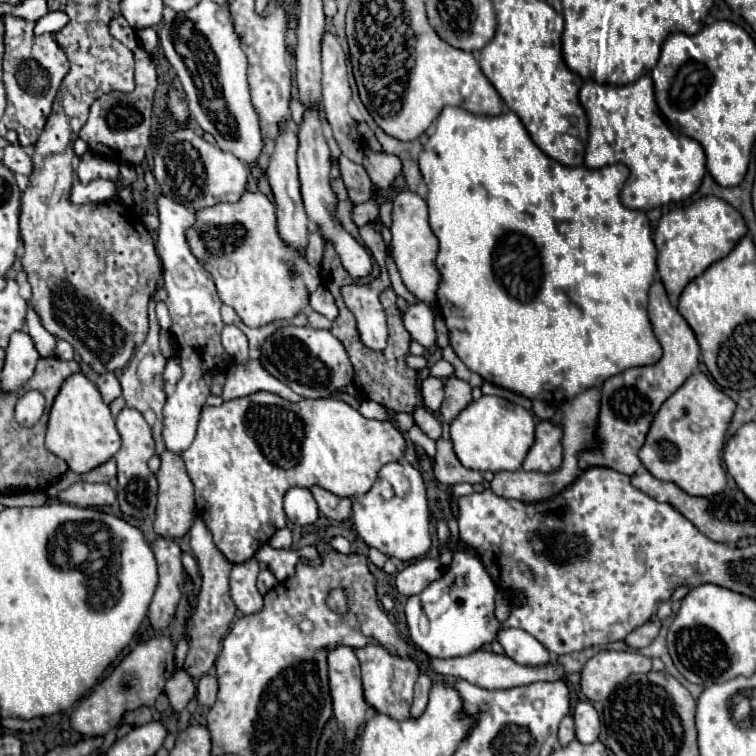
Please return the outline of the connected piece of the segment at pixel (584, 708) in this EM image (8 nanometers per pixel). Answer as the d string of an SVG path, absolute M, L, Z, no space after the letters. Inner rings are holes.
M579 701L573 711L573 717L575 717L577 739L581 743L595 743L601 731L601 721L595 707L589 701Z

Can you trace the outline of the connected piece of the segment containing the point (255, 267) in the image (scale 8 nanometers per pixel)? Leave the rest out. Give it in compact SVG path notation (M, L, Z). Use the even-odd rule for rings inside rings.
M247 191L239 203L219 203L197 211L197 221L187 231L187 241L199 263L211 271L221 301L231 305L247 327L263 327L273 321L293 319L295 315L307 311L309 295L321 285L319 271L313 269L301 253L297 253L279 237L275 205L263 193Z

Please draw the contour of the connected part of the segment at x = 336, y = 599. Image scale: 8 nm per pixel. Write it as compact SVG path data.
M335 589L335 591L329 595L327 603L329 603L329 607L331 607L333 611L345 613L345 611L347 611L347 595L345 595L345 591L343 591L343 589Z

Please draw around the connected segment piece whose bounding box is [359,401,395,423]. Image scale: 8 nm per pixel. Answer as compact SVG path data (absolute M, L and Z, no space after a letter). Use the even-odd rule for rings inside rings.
M363 401L361 407L359 407L359 413L361 413L363 417L369 417L369 419L391 421L391 423L395 423L395 421L393 421L393 415L391 415L385 407L381 407L379 403L373 403L373 401Z

